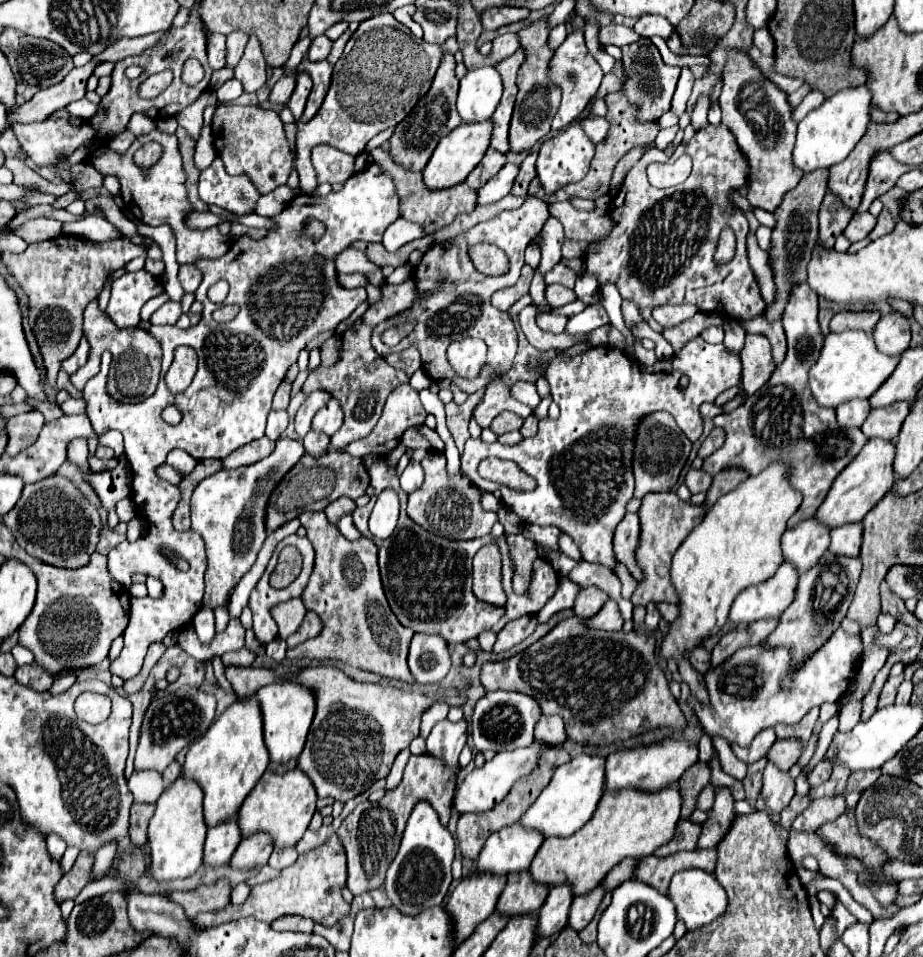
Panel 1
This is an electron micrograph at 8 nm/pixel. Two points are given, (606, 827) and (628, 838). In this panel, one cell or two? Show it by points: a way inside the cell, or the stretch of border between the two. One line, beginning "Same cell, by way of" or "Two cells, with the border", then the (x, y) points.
Same cell, by way of (616, 835)

